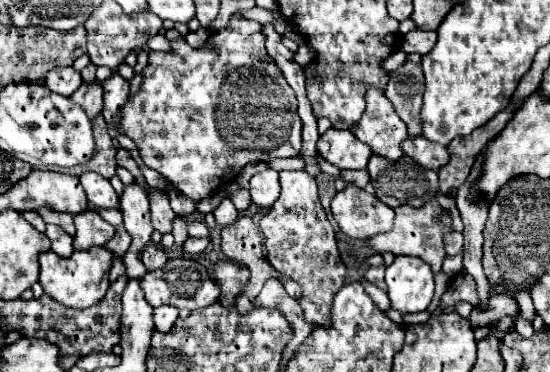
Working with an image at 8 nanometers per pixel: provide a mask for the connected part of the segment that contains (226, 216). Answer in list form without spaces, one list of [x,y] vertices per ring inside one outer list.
[[[225,197],[225,199],[215,207],[213,215],[215,215],[215,221],[217,221],[219,225],[229,225],[229,223],[233,223],[233,221],[239,217],[239,213],[237,213],[237,209],[235,209],[235,205],[231,203],[229,197]]]

